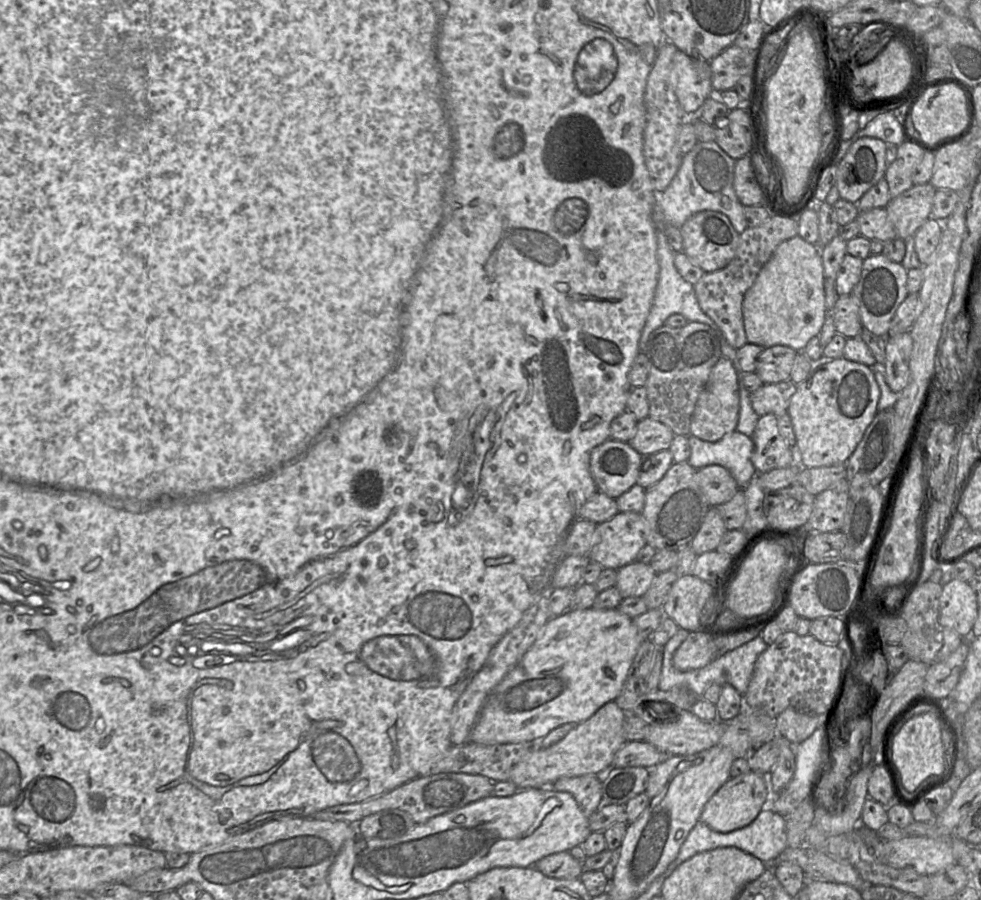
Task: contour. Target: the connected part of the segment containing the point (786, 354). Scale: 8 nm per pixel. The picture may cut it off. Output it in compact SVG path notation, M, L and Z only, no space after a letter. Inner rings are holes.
M784 345L764 348L758 356L755 373L764 384L790 380L797 354L796 350Z

